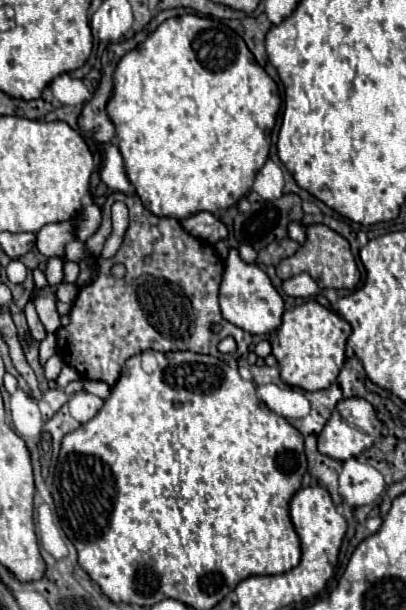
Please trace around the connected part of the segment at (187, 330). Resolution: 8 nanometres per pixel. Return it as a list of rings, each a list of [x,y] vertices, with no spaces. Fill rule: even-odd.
[[[112,192],[102,206],[102,214],[102,226],[86,240],[86,250],[94,258],[96,278],[80,286],[72,302],[70,324],[56,330],[56,352],[68,366],[78,370],[82,378],[114,386],[124,362],[150,348],[160,352],[190,350],[228,360],[240,358],[248,352],[252,336],[226,322],[220,314],[218,286],[222,282],[224,258],[212,244],[188,234],[176,218],[154,216],[142,206],[138,196]],[[116,200],[126,202],[130,210],[130,226],[118,254],[106,260],[100,252],[112,230],[110,206]],[[118,262],[128,270],[122,280],[116,280],[110,274],[110,268]],[[212,324],[218,324],[220,332],[214,332]],[[226,336],[232,336],[238,344],[238,350],[228,356],[220,354],[216,348]]]

